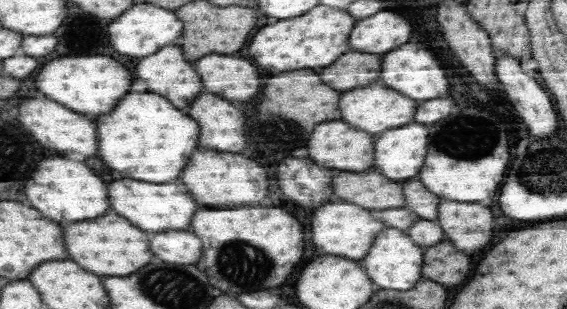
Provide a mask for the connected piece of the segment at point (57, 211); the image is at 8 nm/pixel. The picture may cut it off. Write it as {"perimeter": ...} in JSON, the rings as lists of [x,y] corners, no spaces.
{"perimeter":[[[51,156],[39,162],[31,180],[25,184],[25,196],[31,200],[33,208],[43,212],[43,216],[51,216],[51,220],[59,220],[61,224],[93,220],[109,210],[107,184],[101,180],[101,176],[83,162],[61,156]]]}

